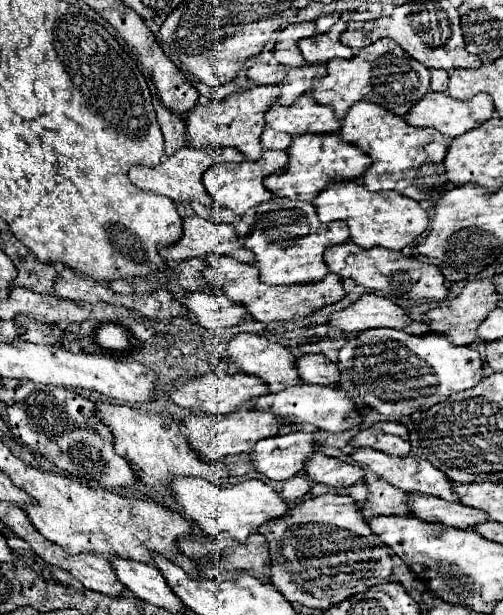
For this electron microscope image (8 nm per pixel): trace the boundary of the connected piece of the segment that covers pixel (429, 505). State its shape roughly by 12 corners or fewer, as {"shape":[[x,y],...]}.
{"shape":[[409,493],[407,507],[423,521],[457,529],[487,521],[479,509]]}

